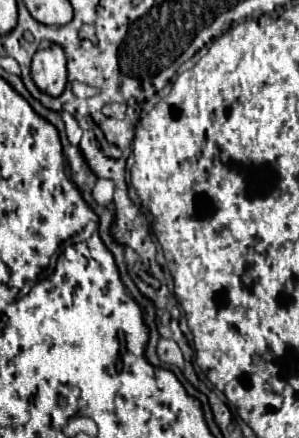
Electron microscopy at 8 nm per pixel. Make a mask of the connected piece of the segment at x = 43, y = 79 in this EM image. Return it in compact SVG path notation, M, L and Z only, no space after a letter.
M58 45L40 49L32 59L32 79L36 87L50 97L60 97L64 93L66 73L66 55Z

